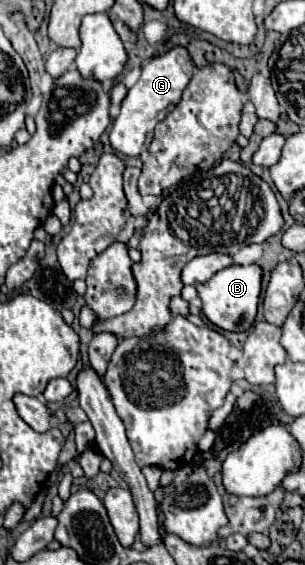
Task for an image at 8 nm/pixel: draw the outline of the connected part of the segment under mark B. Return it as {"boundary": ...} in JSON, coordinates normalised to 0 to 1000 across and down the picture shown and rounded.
{"boundary":[[[754,469],[715,480],[695,494],[649,504],[649,526],[662,529],[662,554],[675,565],[734,586],[813,586],[839,561],[839,540],[852,526],[859,476],[846,469]]]}

